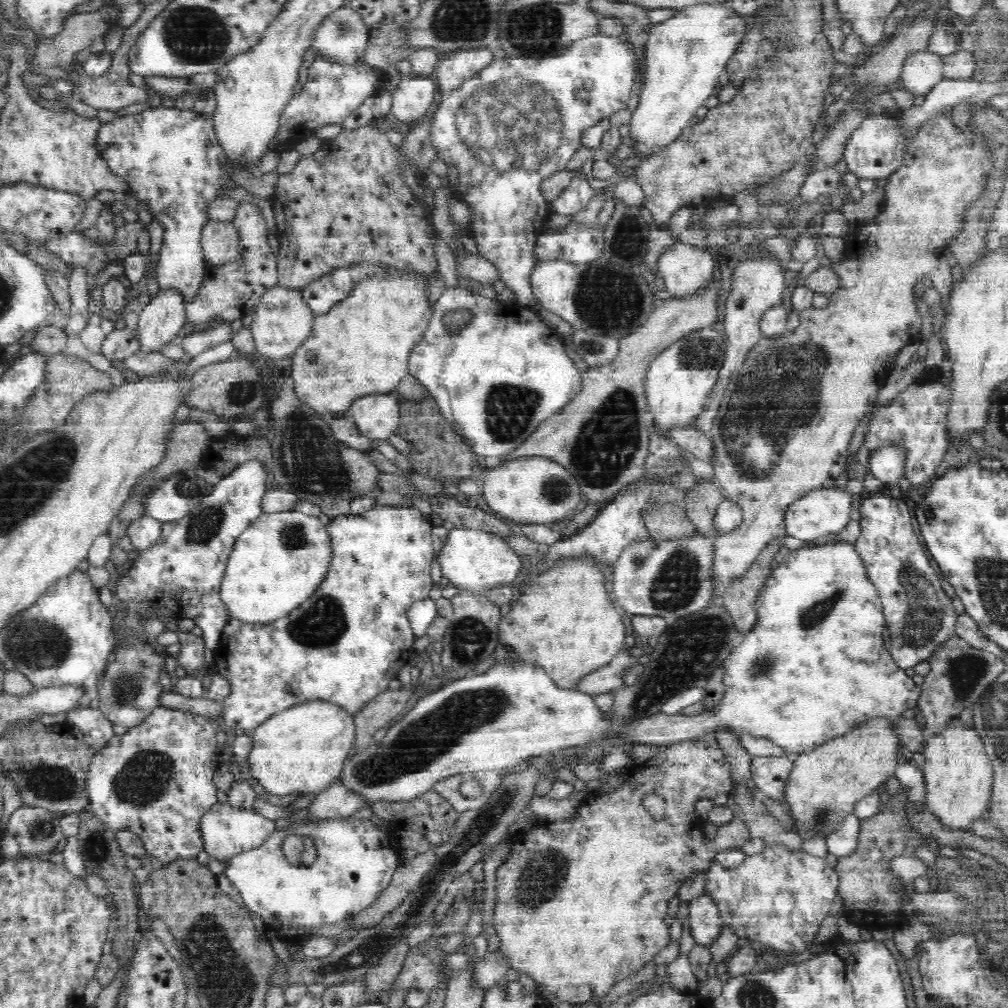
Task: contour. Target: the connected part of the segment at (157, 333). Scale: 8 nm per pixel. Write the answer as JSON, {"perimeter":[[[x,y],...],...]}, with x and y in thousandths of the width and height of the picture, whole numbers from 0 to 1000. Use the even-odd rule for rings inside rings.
{"perimeter":[[[159,288],[142,303],[134,329],[138,348],[158,349],[161,343],[171,339],[186,318],[185,300],[176,288]]]}

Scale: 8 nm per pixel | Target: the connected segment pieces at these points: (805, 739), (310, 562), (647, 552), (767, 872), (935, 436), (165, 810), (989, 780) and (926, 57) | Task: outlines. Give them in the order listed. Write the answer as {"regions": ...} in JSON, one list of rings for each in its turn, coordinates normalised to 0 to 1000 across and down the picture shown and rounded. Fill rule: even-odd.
{"regions":[[[[826,538],[817,542],[798,543],[795,546],[780,547],[778,558],[772,560],[772,563],[766,565],[766,569],[760,575],[758,584],[754,587],[753,593],[750,596],[751,616],[746,625],[739,628],[739,633],[736,638],[728,645],[728,648],[718,658],[718,671],[716,677],[719,681],[719,686],[714,693],[714,696],[706,703],[699,703],[694,708],[688,710],[681,710],[676,706],[671,708],[653,707],[647,710],[637,712],[635,714],[614,714],[603,711],[601,707],[591,700],[588,690],[575,687],[574,685],[558,685],[552,681],[552,678],[541,668],[540,664],[536,662],[522,661],[513,658],[512,660],[492,660],[486,663],[479,669],[470,668],[462,673],[450,675],[443,681],[437,681],[432,686],[417,692],[413,696],[413,700],[401,708],[399,714],[395,714],[387,724],[384,724],[382,731],[377,736],[369,736],[364,743],[359,743],[359,746],[347,750],[343,754],[343,758],[338,762],[339,779],[349,787],[357,788],[357,792],[366,799],[372,797],[382,796],[396,796],[409,795],[411,792],[416,792],[418,788],[429,784],[429,780],[437,774],[450,769],[469,768],[474,765],[495,765],[496,763],[505,763],[513,758],[516,758],[521,753],[528,750],[540,749],[540,746],[550,747],[559,742],[563,742],[578,736],[594,735],[595,733],[602,733],[603,731],[615,731],[619,735],[627,735],[629,738],[650,738],[653,740],[665,739],[685,732],[692,732],[700,728],[707,728],[710,724],[721,723],[731,731],[734,728],[742,728],[749,731],[758,731],[766,734],[770,739],[776,741],[780,748],[784,751],[796,748],[798,745],[803,745],[833,729],[839,728],[853,717],[867,711],[881,711],[881,712],[895,712],[894,709],[899,704],[909,700],[914,687],[914,681],[909,680],[905,672],[899,670],[897,664],[892,663],[879,643],[877,643],[877,622],[879,619],[877,611],[875,611],[876,599],[874,598],[871,585],[861,572],[857,558],[853,555],[853,551],[849,549],[848,540],[840,540],[839,538]]],[[[282,507],[254,514],[234,536],[224,559],[218,596],[226,611],[248,620],[270,620],[304,598],[328,564],[327,538],[324,522],[313,512]]],[[[692,531],[678,534],[677,537],[652,538],[644,534],[643,537],[629,539],[620,544],[618,550],[608,563],[607,581],[612,602],[621,610],[647,610],[661,614],[664,620],[680,611],[692,608],[702,603],[707,596],[708,581],[705,563],[707,561],[708,538],[706,533]]],[[[761,839],[756,845],[741,849],[731,860],[717,860],[706,851],[699,867],[699,887],[710,894],[716,913],[730,929],[755,935],[776,944],[798,944],[810,931],[815,913],[823,908],[829,891],[832,869],[818,851],[806,849],[797,842]]],[[[923,373],[919,379],[907,379],[899,387],[896,387],[883,403],[873,405],[863,425],[856,435],[856,441],[862,448],[875,442],[894,442],[899,451],[897,461],[897,474],[903,476],[903,480],[915,482],[923,478],[923,474],[929,474],[929,464],[935,460],[937,450],[940,446],[940,431],[938,431],[939,409],[943,398],[943,386],[937,383],[931,373]]],[[[159,699],[140,717],[129,721],[123,728],[114,728],[103,742],[95,744],[87,760],[84,777],[87,803],[112,825],[130,823],[136,827],[146,845],[162,857],[194,851],[202,843],[197,824],[199,810],[216,797],[216,783],[210,772],[221,756],[219,730],[214,729],[214,725],[220,723],[218,712],[206,712]]],[[[944,714],[938,724],[923,728],[916,748],[919,801],[932,814],[944,823],[960,823],[972,808],[983,800],[986,765],[983,754],[977,747],[973,730],[966,721],[952,714]]],[[[917,50],[899,58],[892,82],[900,90],[913,95],[921,93],[936,78],[936,58]]]]}

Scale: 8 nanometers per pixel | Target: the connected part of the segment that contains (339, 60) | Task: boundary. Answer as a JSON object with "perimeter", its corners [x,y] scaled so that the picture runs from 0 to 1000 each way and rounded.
{"perimeter":[[[344,4],[321,18],[308,48],[315,49],[315,56],[323,57],[330,63],[365,65],[361,58],[365,40],[365,27],[359,15]]]}

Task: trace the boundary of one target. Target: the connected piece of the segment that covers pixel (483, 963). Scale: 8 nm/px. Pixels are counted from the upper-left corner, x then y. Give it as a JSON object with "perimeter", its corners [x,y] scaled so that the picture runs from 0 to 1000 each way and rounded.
{"perimeter":[[[484,943],[478,950],[472,952],[472,966],[468,977],[472,981],[484,981],[494,978],[495,974],[502,968],[502,963],[506,961],[503,950],[495,943]]]}

